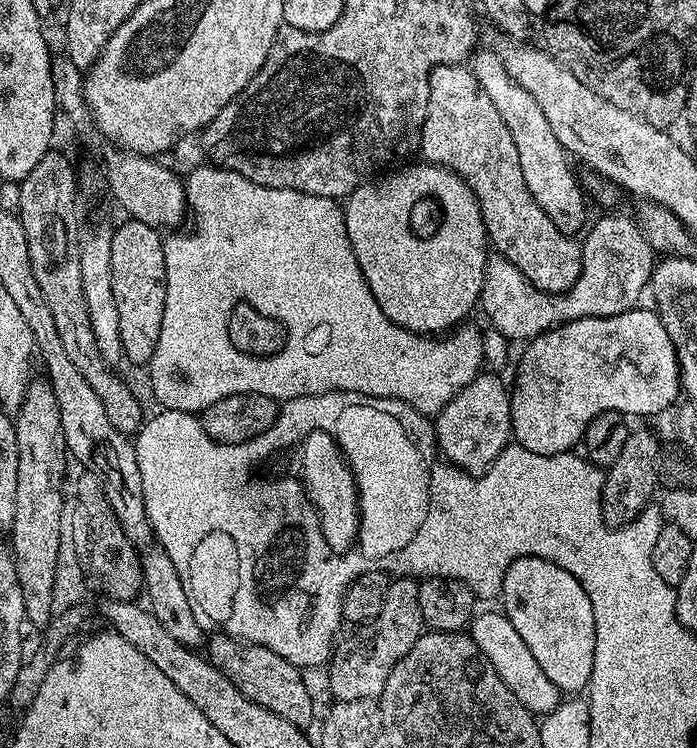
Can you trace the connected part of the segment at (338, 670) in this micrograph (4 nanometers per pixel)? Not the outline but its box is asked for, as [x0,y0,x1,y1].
[326,578,426,701]

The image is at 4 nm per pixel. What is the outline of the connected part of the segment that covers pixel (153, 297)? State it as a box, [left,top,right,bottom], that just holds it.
[110,218,166,365]

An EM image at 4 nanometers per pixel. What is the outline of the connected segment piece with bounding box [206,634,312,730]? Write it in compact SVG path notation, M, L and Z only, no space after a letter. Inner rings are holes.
M216 634L206 644L207 659L234 682L234 686L246 698L258 706L266 706L274 714L286 718L294 727L304 730L312 720L312 696L304 685L305 673L286 658L274 654L261 644L250 644L247 640L237 640L235 636Z

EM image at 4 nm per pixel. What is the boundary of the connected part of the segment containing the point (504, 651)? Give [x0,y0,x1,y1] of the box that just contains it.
[470,611,562,714]

